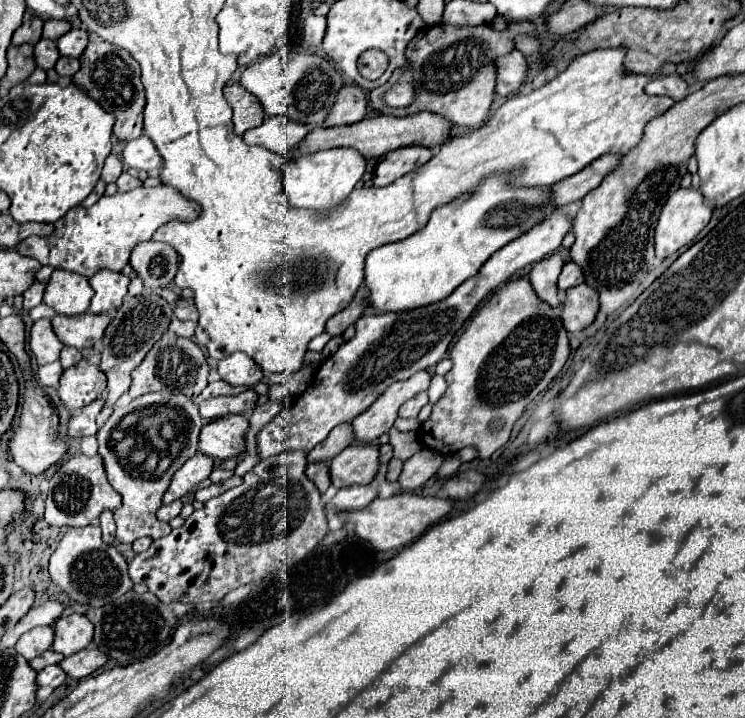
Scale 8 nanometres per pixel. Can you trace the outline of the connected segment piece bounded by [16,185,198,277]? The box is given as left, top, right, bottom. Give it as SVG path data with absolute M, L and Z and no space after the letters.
M156 185L156 187L136 187L132 191L126 193L114 193L114 195L102 195L100 201L92 207L74 207L70 209L60 221L54 223L54 231L46 237L28 237L24 241L18 243L16 251L20 255L26 257L34 257L38 259L42 265L52 265L54 269L66 269L66 271L74 271L80 273L84 277L92 277L94 273L102 271L102 269L110 269L110 271L122 271L122 267L128 263L130 251L142 243L152 239L154 231L168 223L170 219L192 219L198 213L198 205L188 201L186 197L182 197L176 189L168 187L168 185Z

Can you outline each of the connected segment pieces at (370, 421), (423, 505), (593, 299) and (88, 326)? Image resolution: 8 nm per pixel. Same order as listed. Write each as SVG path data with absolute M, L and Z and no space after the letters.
M424 371L416 373L408 381L398 381L396 385L392 385L392 389L386 389L380 396L380 401L376 401L376 405L372 405L368 413L362 413L360 417L356 417L356 421L352 421L354 439L358 443L372 443L382 433L388 433L396 421L398 407L416 393L428 389L428 385L430 385L430 373Z
M396 493L388 499L376 497L366 509L340 513L338 517L342 521L354 523L358 537L370 541L376 549L390 551L390 549L402 549L402 547L414 543L430 525L434 525L436 521L446 517L450 511L452 511L450 499L422 497L422 495L414 495L414 493Z
M586 283L566 291L566 301L562 305L562 323L566 331L576 333L586 329L598 313L598 293Z
M84 313L84 315L54 315L52 317L52 327L58 339L64 345L76 347L76 349L86 349L92 347L96 341L104 337L104 329L110 323L110 315L94 315L94 313Z

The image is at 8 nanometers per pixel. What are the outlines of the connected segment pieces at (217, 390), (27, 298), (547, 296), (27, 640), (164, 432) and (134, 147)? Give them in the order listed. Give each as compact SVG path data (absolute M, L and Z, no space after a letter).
M214 381L208 383L200 395L200 399L210 399L210 397L232 397L236 393L240 393L242 389L236 389L232 385L228 385L226 381Z
M38 281L38 283L34 283L34 285L24 293L24 309L32 309L32 307L36 307L36 305L42 303L46 285L48 285L48 281Z
M554 253L554 255L538 261L532 267L532 271L530 271L530 285L532 285L532 289L550 307L558 307L560 305L556 281L558 281L558 275L560 275L562 267L564 267L562 257L558 253Z
M36 627L18 639L16 651L30 661L30 659L42 655L52 645L52 641L54 641L54 629L52 627Z
M146 393L144 397L138 397L130 401L124 407L116 407L110 419L104 423L104 427L98 429L96 437L100 443L98 455L104 459L106 477L110 485L122 495L122 507L114 511L116 521L116 539L122 543L132 543L138 537L164 537L172 531L168 523L162 523L156 519L156 511L162 505L162 495L166 493L172 475L192 457L198 453L198 437L202 431L202 417L198 411L198 405L194 399L184 397L182 393Z
M144 133L132 141L126 141L126 147L122 151L122 161L128 167L136 167L136 169L144 169L144 171L150 171L150 169L162 165L160 153L156 151L154 143Z

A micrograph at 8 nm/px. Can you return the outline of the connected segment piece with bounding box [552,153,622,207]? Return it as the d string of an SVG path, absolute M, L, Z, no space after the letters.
M608 153L608 155L592 161L592 165L588 165L588 169L582 169L580 173L566 177L564 181L558 181L552 187L552 201L556 201L558 207L572 203L572 201L580 201L592 189L596 189L608 173L616 171L620 167L620 163L622 163L622 155L618 155L618 153Z

